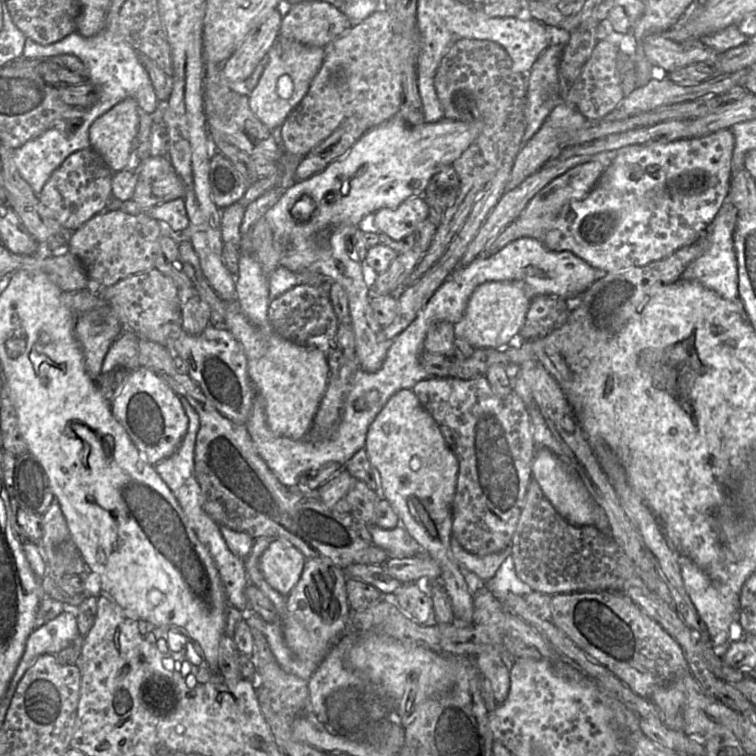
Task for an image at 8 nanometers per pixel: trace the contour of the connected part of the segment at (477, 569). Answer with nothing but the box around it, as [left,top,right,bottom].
[450,535,511,581]

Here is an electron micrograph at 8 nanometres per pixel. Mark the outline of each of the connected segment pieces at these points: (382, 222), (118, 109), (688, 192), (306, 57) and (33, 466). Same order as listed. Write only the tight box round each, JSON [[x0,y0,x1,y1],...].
[[370,196,429,240],[90,98,138,172],[550,129,734,274],[249,37,324,131],[12,451,54,515]]

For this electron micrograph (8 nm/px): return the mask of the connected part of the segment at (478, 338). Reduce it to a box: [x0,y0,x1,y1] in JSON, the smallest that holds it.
[454,281,532,349]

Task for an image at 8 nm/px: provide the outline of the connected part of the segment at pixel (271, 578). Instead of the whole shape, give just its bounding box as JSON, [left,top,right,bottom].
[259,539,306,596]

